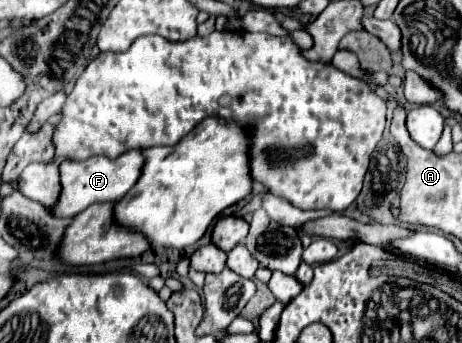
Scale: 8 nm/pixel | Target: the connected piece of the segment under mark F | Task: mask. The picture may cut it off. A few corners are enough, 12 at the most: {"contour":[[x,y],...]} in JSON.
{"contour":[[94,156],[60,164],[60,196],[48,208],[72,218],[116,202],[140,178],[144,158]]}

